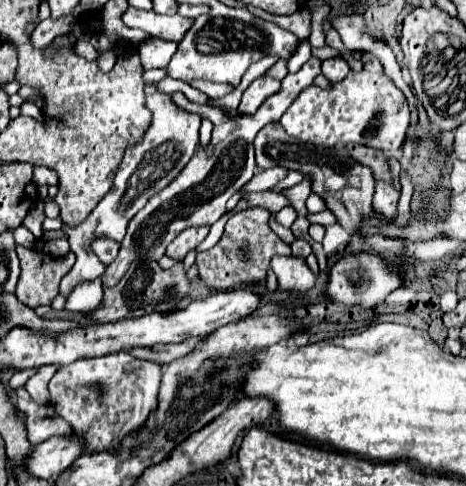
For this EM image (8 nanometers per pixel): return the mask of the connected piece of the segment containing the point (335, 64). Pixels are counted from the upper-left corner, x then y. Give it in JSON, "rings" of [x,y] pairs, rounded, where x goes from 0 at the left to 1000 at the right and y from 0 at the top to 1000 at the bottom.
{"rings":[[[736,119],[697,123],[697,132],[693,132],[693,156],[706,169],[732,169],[745,152],[749,152],[749,136],[745,136],[745,128]]]}

